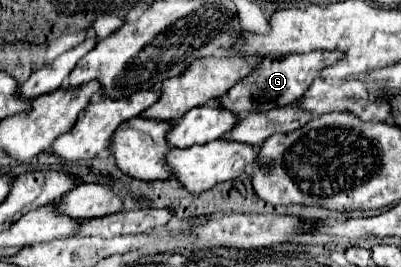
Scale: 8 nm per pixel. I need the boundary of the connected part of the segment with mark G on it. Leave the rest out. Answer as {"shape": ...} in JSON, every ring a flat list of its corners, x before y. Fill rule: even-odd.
{"shape":[[307,52,307,54,289,54,281,60,265,58,261,66,249,74,247,78,239,80,227,94,219,98,221,106,235,112,237,116,245,116,249,112,263,112,269,108,281,108,293,102,299,102,301,96,307,92,309,84,319,76,325,66,333,66,345,54,343,52]]}

